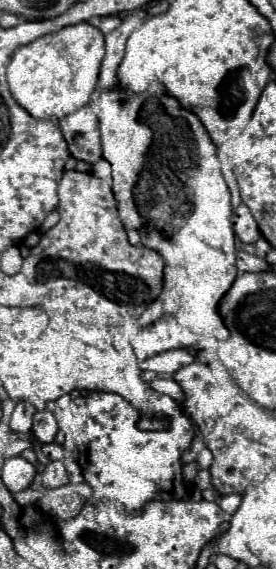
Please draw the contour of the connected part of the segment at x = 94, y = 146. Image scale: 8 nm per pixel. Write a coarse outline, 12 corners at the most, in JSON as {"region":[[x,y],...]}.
{"region":[[92,104],[60,120],[68,154],[100,162],[100,128]]}

